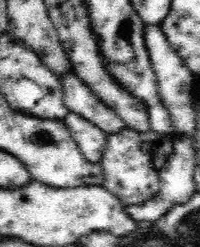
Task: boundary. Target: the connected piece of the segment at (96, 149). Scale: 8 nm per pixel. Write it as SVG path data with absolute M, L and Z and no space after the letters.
M69 112L62 120L84 157L91 163L100 163L107 143L107 132L73 112Z

